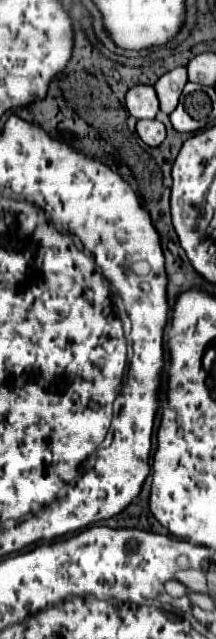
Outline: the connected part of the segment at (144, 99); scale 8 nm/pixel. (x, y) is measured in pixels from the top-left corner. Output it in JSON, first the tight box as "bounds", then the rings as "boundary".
{"bounds":[126,84,158,120],"boundary":[[[146,84],[132,86],[126,94],[126,108],[138,120],[154,118],[158,112],[158,98],[156,98],[154,88],[146,86]]]}

